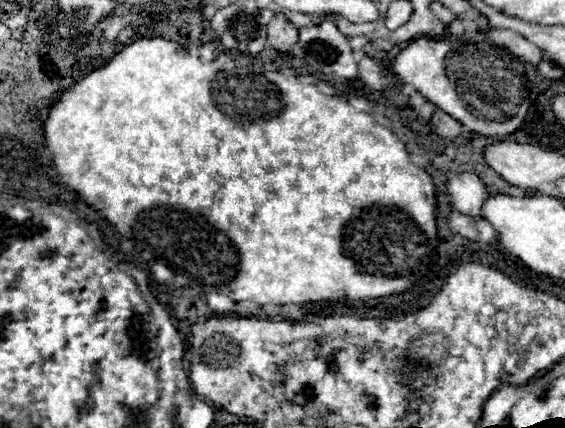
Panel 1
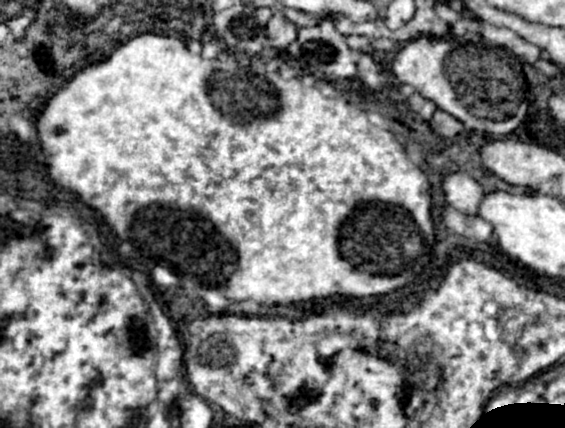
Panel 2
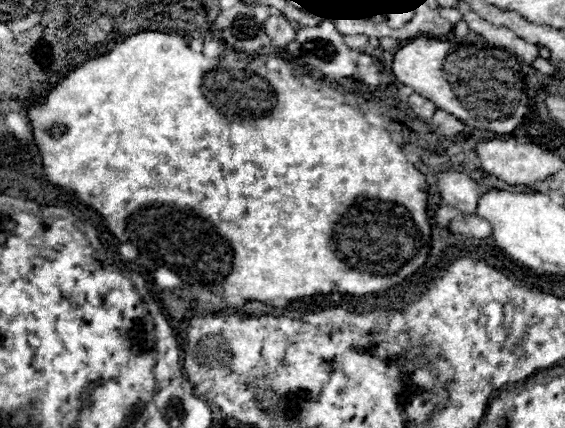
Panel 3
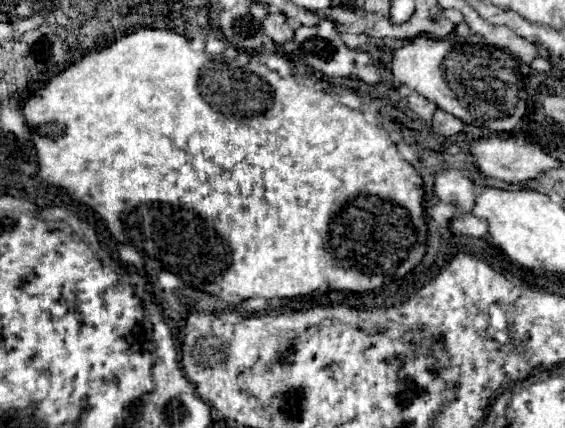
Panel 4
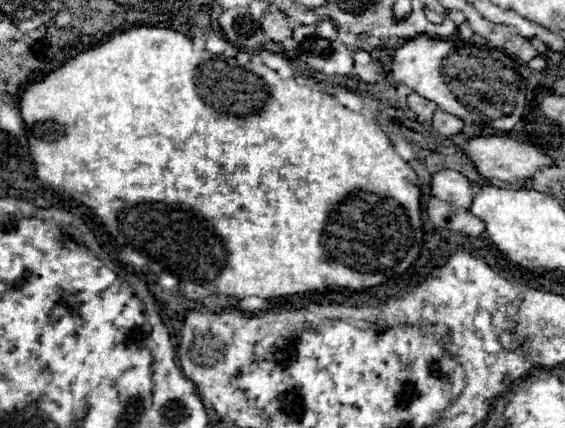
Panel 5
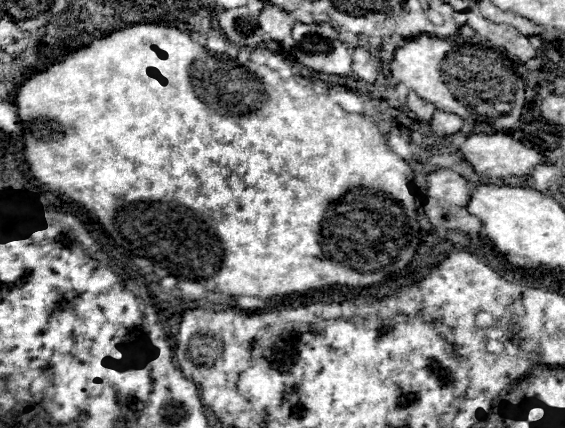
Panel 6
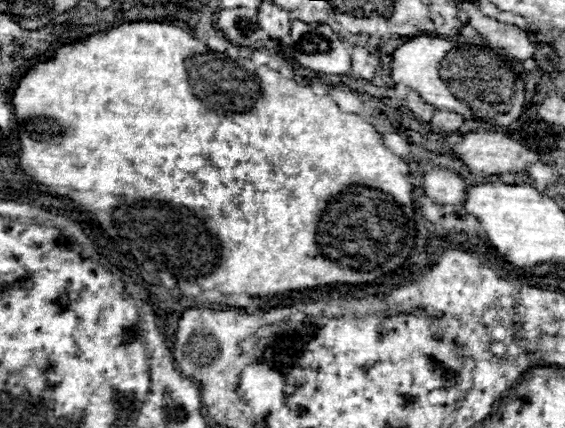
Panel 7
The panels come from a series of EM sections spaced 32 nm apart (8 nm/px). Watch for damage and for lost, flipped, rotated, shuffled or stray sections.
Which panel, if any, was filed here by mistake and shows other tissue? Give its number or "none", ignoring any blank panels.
none

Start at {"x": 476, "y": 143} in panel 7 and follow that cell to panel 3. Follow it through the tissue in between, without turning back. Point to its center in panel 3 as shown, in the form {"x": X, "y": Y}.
{"x": 516, "y": 163}

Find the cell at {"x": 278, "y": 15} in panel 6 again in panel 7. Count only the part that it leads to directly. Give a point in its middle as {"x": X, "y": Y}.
{"x": 276, "y": 23}

